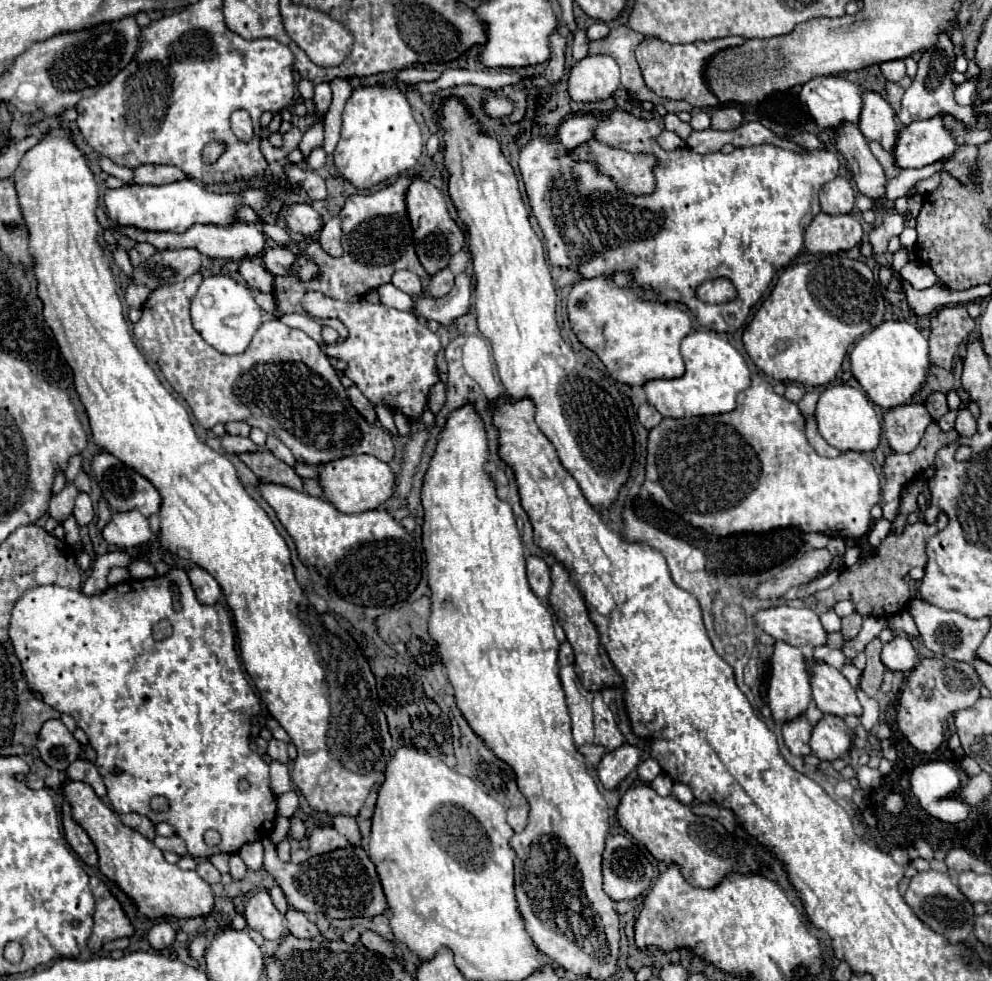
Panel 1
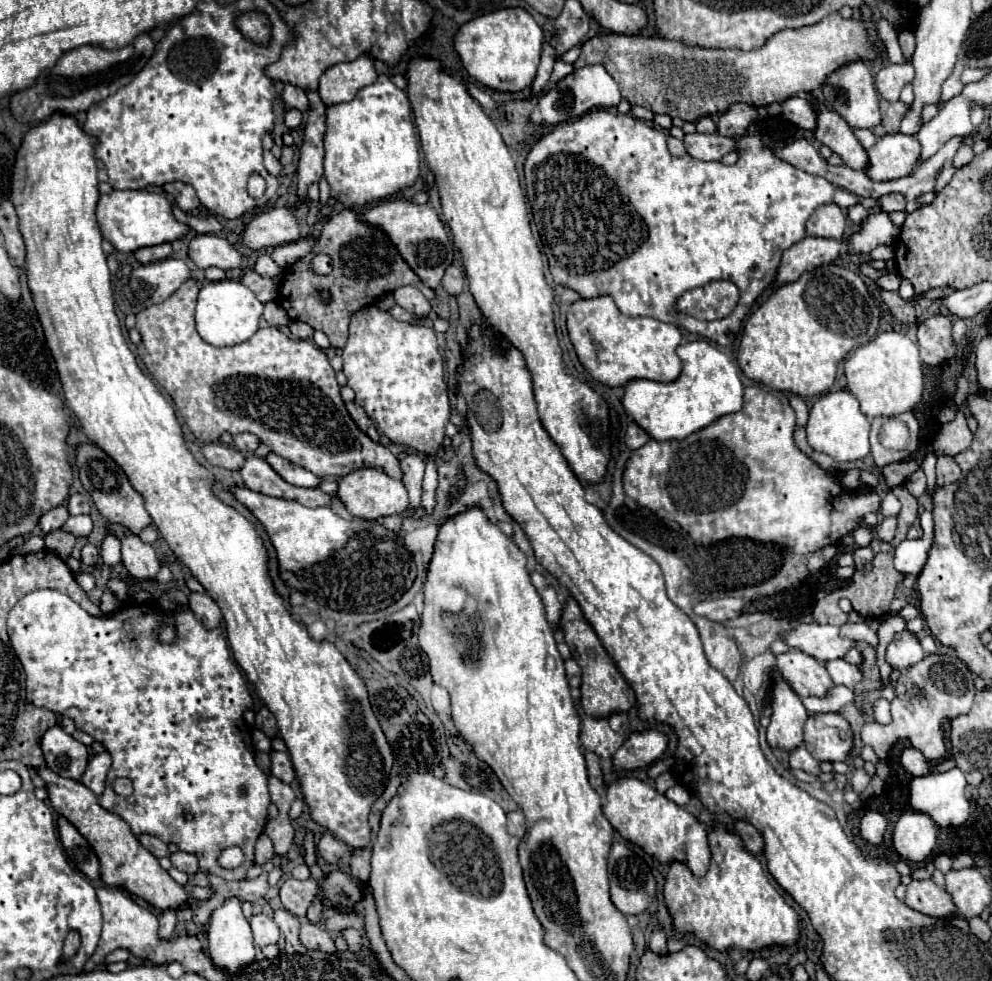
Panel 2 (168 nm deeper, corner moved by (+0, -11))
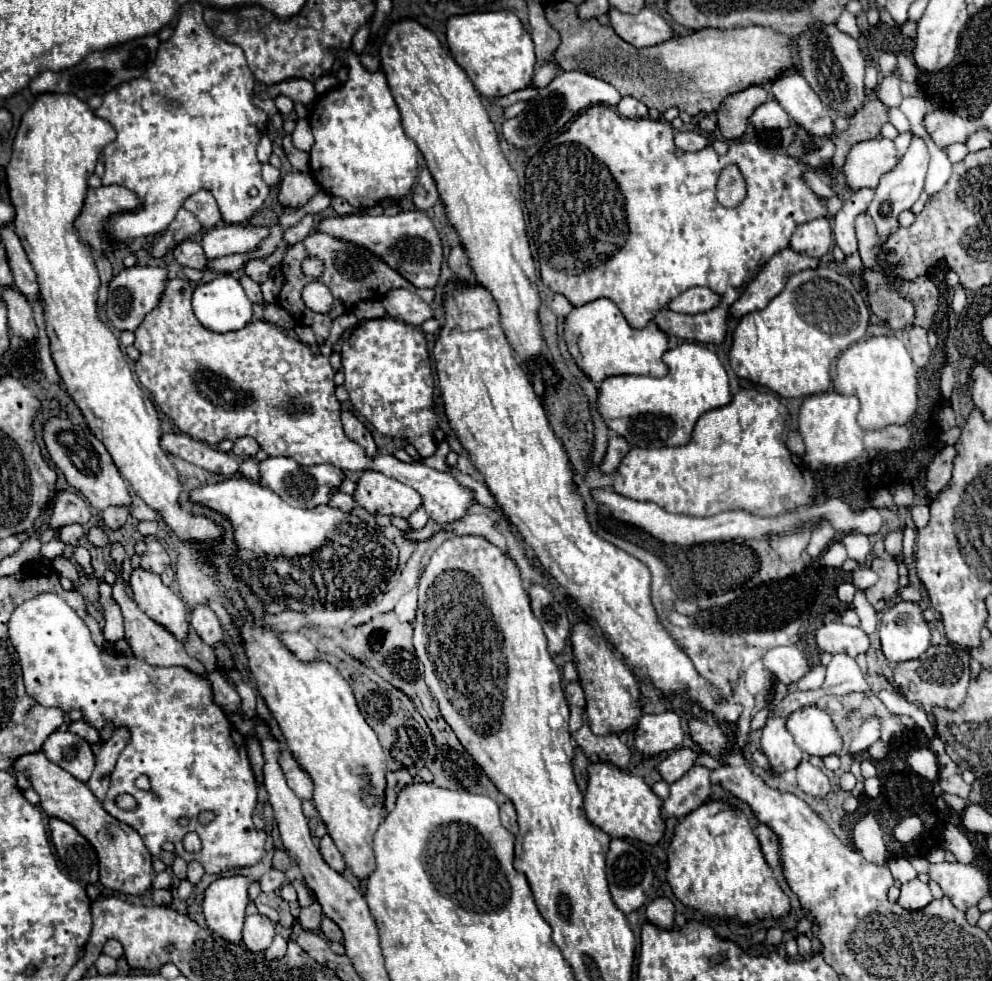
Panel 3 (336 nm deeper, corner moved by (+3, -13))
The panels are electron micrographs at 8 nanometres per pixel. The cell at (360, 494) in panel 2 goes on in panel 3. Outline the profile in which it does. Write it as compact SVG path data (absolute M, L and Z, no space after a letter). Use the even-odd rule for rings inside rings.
M364 472L354 490L354 502L370 514L408 518L422 498L410 486L384 476L382 472Z

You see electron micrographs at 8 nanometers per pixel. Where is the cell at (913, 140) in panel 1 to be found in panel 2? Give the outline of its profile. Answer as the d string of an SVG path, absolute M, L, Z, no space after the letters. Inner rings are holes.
M889 134L877 138L877 142L867 150L869 164L865 174L873 182L897 180L909 176L919 162L921 144L915 136L907 134Z

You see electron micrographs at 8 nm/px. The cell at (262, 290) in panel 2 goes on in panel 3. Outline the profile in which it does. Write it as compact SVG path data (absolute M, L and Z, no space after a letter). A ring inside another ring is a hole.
M242 276L242 278L240 278L240 284L244 286L246 296L248 296L254 304L262 304L262 292L260 292L260 286L258 286L250 276Z

